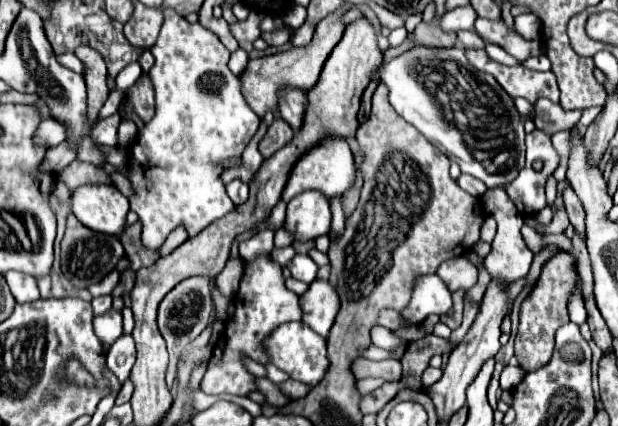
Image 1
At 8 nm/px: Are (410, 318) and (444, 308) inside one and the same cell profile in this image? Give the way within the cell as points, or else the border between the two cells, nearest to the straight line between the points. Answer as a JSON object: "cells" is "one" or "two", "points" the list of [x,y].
{"cells":"one","points":[[424,311]]}

